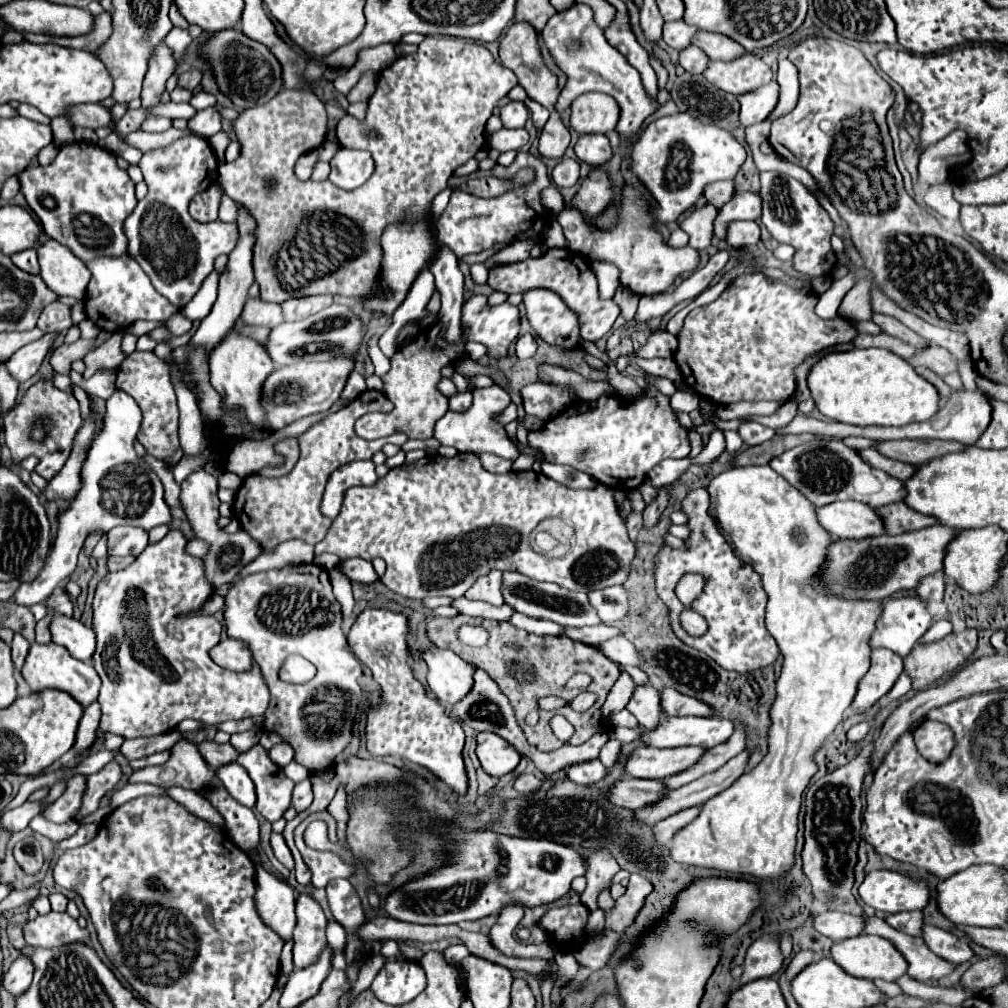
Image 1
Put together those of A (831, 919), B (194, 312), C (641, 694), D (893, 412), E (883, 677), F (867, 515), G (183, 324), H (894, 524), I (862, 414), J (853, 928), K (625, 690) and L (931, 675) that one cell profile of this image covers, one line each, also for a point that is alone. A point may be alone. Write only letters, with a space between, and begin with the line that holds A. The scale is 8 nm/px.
A J
B
C
D I
E
F
G
H
K
L

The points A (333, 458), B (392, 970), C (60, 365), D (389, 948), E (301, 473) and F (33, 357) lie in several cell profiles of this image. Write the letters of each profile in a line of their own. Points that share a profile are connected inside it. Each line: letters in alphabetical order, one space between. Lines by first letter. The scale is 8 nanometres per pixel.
A E
B
C
D
F

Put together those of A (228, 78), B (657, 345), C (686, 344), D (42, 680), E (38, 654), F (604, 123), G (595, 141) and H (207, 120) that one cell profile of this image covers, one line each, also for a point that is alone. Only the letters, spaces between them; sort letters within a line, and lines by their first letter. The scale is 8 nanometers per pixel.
A
B
C
D E
F
G
H

